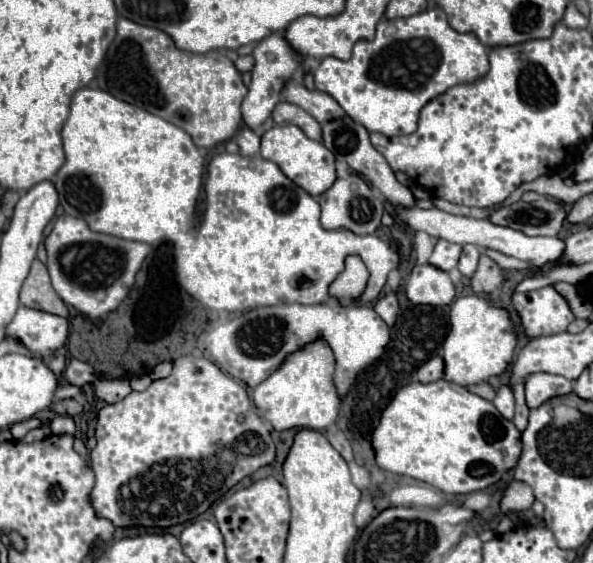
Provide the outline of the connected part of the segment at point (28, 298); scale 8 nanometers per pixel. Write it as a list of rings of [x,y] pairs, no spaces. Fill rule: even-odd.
[[[38,258],[32,262],[30,274],[24,280],[24,286],[20,292],[20,302],[28,308],[44,310],[44,312],[50,312],[56,316],[68,316],[68,306],[54,292],[52,284],[50,284],[48,270]]]

